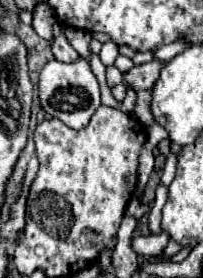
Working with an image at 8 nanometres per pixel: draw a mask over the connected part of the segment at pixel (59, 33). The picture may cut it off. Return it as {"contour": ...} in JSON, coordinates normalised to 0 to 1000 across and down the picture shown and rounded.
{"contour":[[[291,76],[261,90],[261,140],[251,140],[251,176],[281,219],[320,219],[350,227],[389,205],[389,191],[320,147],[320,90],[300,90]]]}

